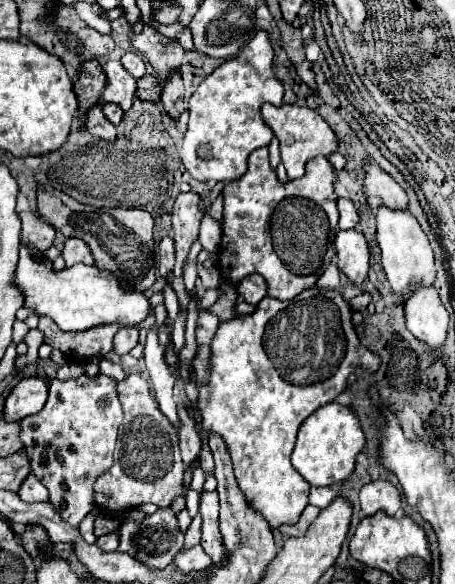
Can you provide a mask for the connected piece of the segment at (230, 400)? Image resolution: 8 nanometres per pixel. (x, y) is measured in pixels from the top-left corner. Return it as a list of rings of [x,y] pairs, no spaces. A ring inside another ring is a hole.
[[[311,287],[311,289],[299,293],[297,297],[289,299],[289,301],[279,301],[279,299],[265,297],[257,305],[257,311],[253,315],[239,315],[239,317],[235,317],[231,321],[223,321],[219,325],[217,335],[215,335],[215,339],[211,343],[211,381],[209,381],[209,385],[199,387],[199,411],[203,415],[203,431],[205,431],[205,435],[209,435],[213,431],[213,433],[219,433],[223,437],[223,441],[225,441],[229,453],[231,453],[231,459],[233,459],[233,465],[235,465],[235,479],[237,479],[241,491],[245,493],[249,505],[255,507],[257,511],[261,511],[261,515],[267,519],[267,523],[269,523],[271,529],[277,529],[283,523],[295,523],[295,521],[299,521],[303,509],[307,507],[307,497],[309,497],[311,485],[291,465],[291,451],[293,451],[293,445],[295,445],[295,439],[297,439],[299,425],[313,411],[317,411],[319,407],[331,403],[347,387],[347,377],[355,371],[355,367],[377,371],[379,365],[381,365],[381,359],[375,353],[371,353],[367,347],[361,345],[361,341],[359,341],[359,337],[357,337],[357,333],[355,333],[355,329],[351,325],[351,307],[343,301],[341,293],[333,291],[333,289]]]

